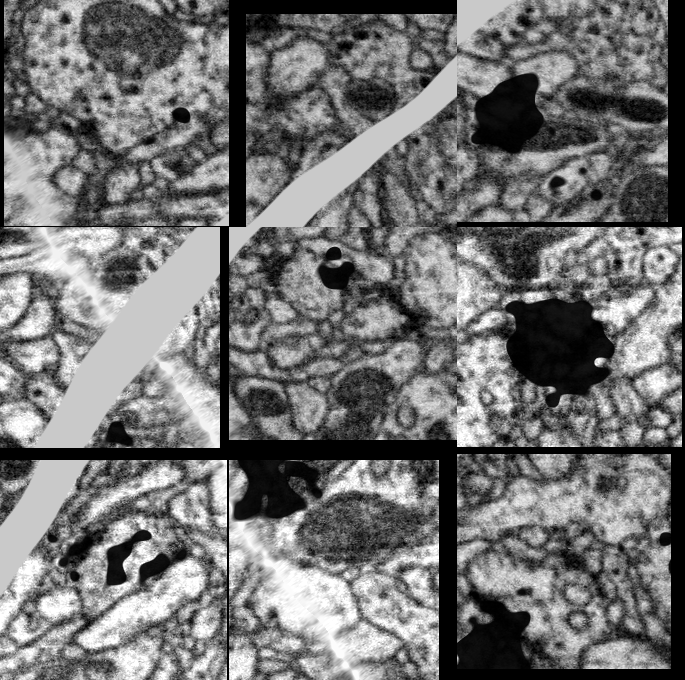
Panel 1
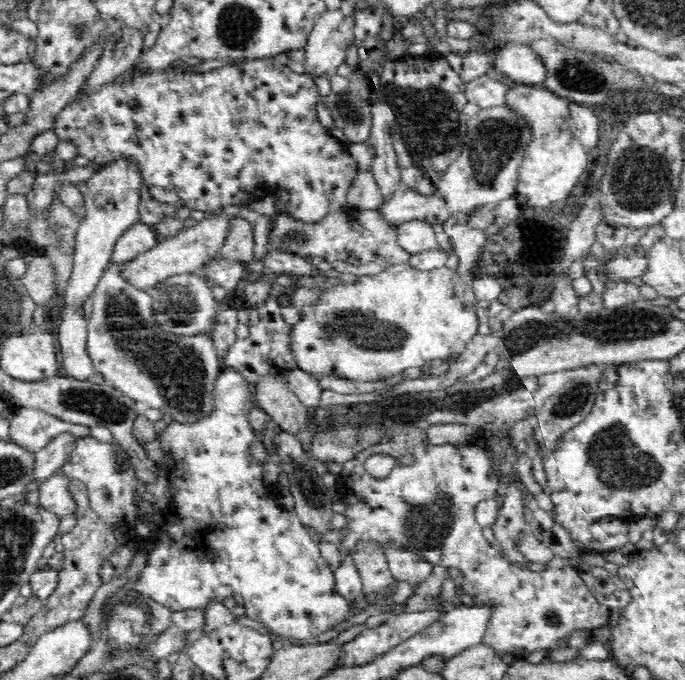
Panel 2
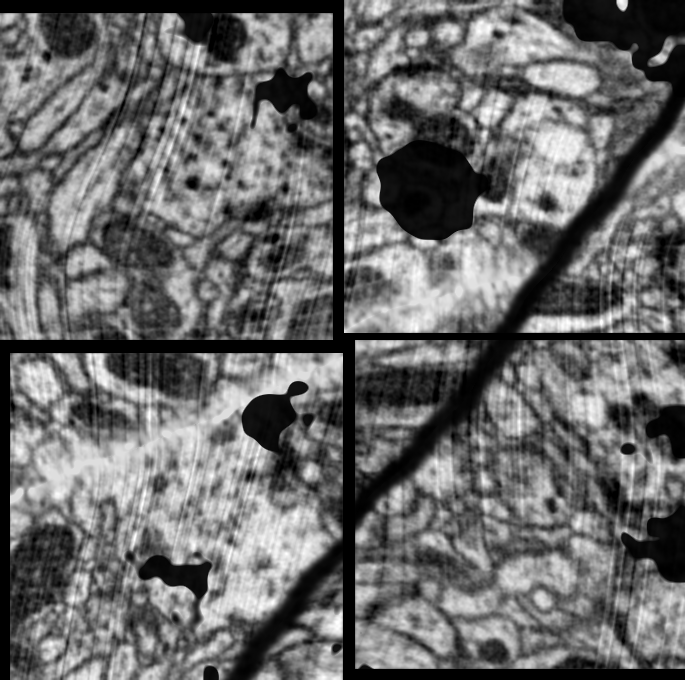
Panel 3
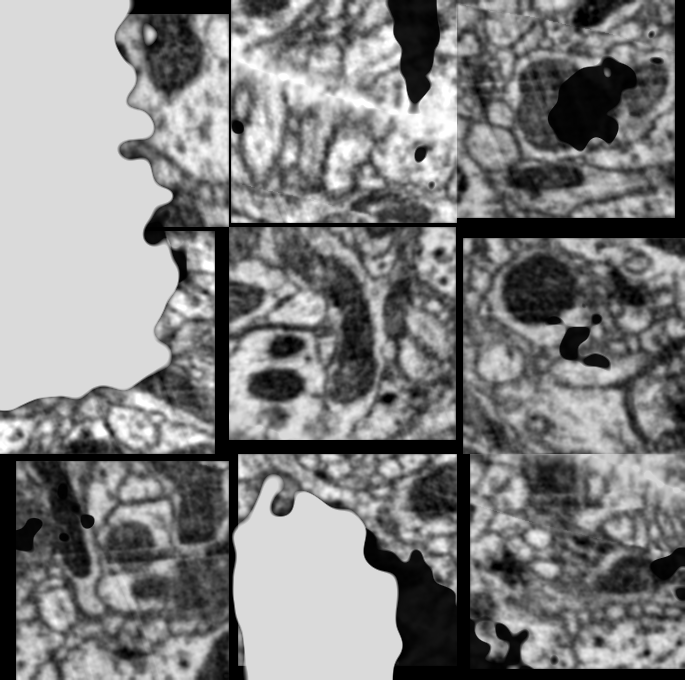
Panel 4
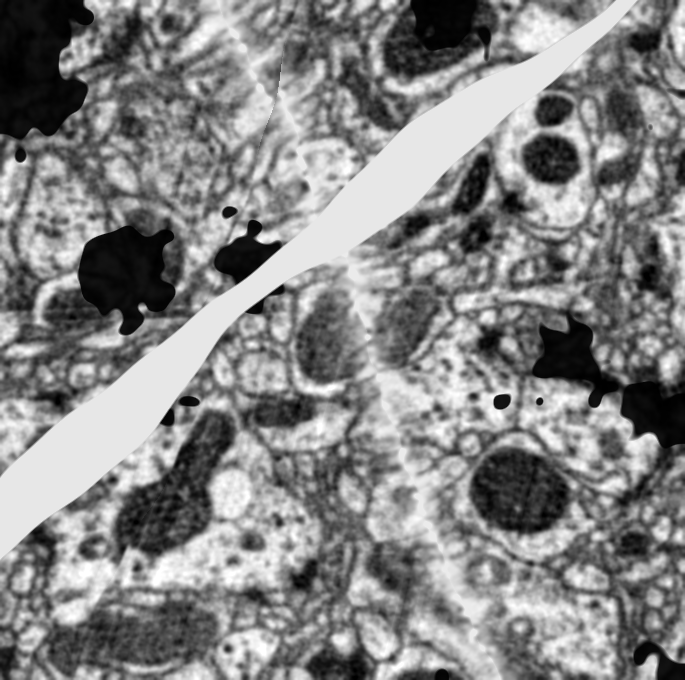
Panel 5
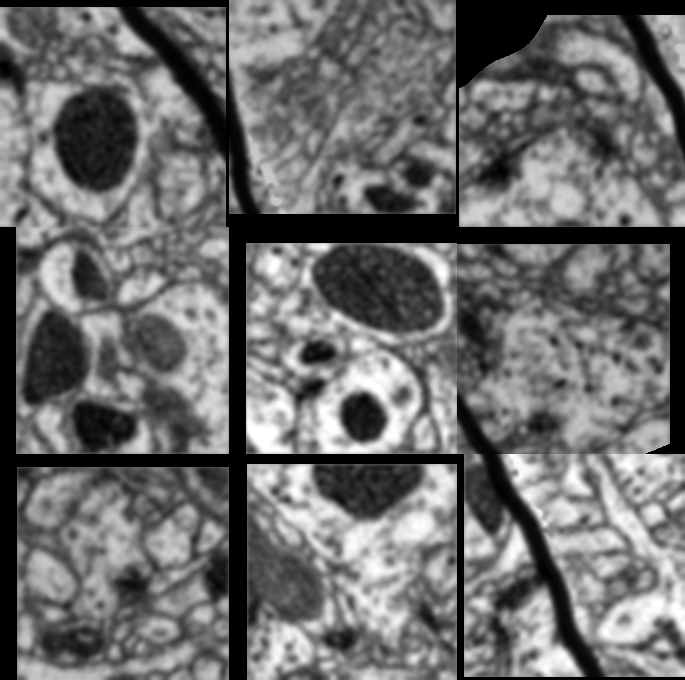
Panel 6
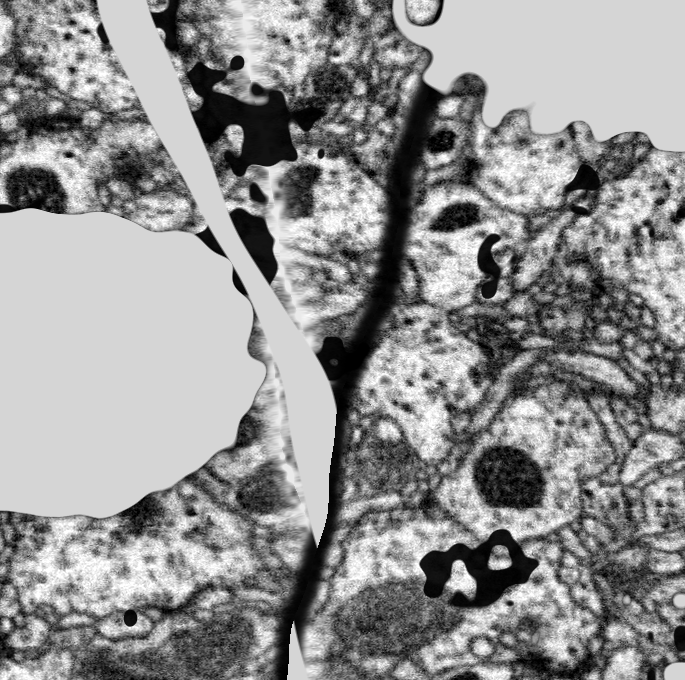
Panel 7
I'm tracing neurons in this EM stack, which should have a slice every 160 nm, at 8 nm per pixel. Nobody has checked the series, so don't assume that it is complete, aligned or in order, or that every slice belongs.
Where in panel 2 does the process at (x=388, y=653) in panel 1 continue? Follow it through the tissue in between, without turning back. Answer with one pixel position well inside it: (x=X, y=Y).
(x=294, y=668)

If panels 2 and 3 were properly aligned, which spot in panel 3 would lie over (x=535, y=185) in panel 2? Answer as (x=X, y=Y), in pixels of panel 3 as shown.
(x=549, y=197)

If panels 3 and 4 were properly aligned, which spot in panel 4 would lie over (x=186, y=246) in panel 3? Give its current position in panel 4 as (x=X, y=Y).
(x=431, y=205)

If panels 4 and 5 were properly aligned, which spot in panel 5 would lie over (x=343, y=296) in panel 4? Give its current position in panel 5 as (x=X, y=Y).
(x=600, y=56)

